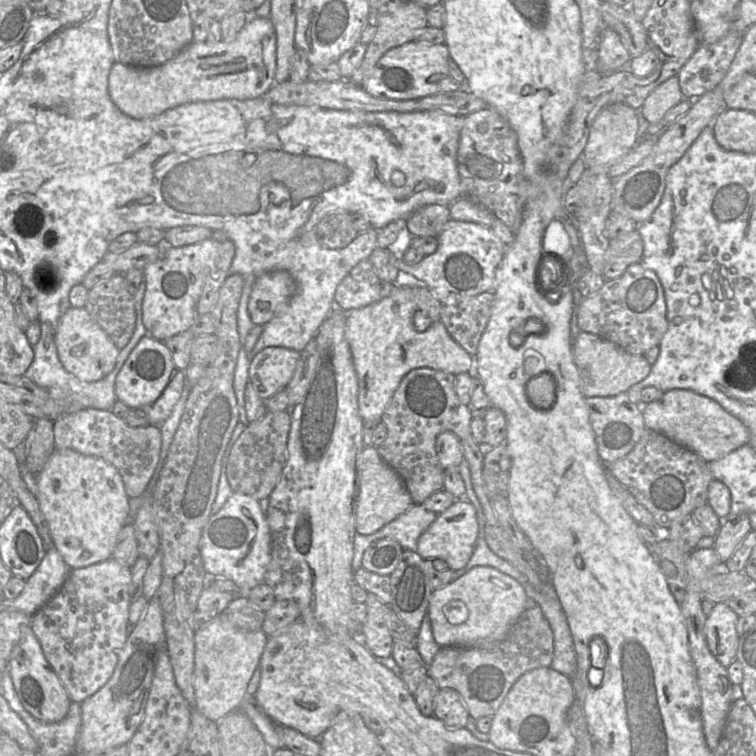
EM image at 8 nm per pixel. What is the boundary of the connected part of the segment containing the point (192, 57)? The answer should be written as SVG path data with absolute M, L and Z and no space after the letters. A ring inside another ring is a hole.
M251 16L231 42L192 42L172 59L156 67L114 63L108 77L108 94L123 114L133 119L146 119L187 103L262 97L275 84L275 71L276 34L273 24L269 18Z

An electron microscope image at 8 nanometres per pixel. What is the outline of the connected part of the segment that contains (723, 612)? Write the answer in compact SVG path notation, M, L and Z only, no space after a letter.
M717 603L707 615L705 623L708 648L726 668L736 661L740 639L736 631L738 618L739 616L726 603Z

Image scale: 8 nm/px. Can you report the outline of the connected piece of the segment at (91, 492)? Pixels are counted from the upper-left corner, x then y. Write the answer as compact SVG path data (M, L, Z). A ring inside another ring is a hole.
M56 449L38 477L40 507L48 522L54 549L71 569L112 558L123 526L131 521L130 497L118 470L96 456Z

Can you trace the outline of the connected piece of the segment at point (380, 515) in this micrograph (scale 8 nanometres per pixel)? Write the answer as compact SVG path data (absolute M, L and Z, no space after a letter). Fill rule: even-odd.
M365 447L360 452L356 471L354 518L357 534L370 535L377 532L414 504L403 479L381 458L377 447Z

